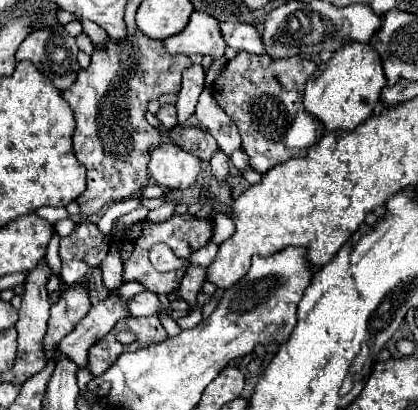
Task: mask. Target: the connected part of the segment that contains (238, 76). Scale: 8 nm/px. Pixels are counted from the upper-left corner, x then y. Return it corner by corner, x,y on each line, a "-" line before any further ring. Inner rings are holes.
241,51
225,63
215,79
211,93
239,127
241,149
249,155
249,165
257,173
265,173
291,157
305,155
317,141
321,123
303,105
305,83
315,69
315,63
303,57
271,59
269,55
-
301,123
307,123
307,127
301,129

